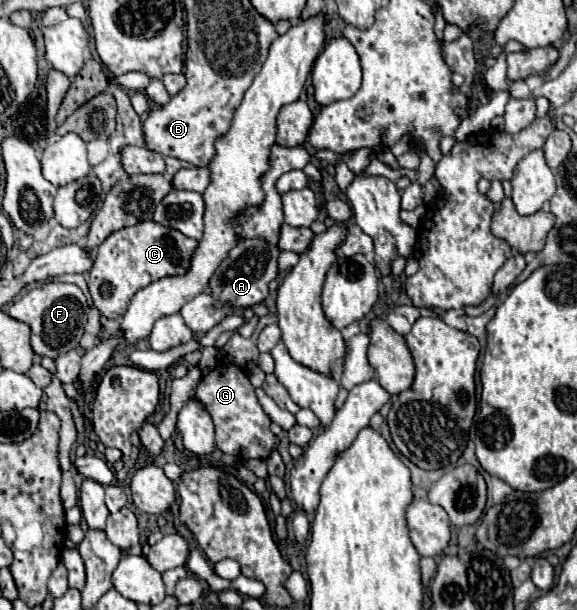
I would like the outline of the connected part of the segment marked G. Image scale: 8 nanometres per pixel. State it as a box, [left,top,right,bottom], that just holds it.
[196,363,278,459]

